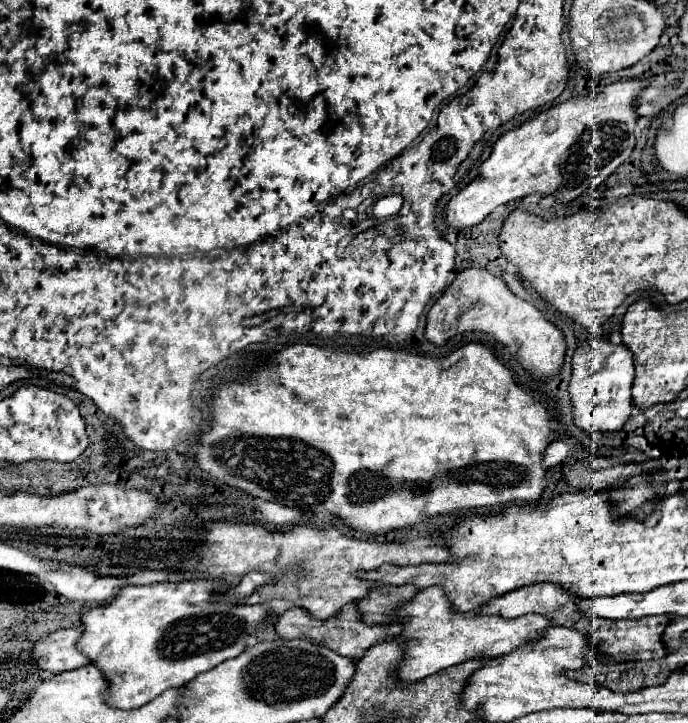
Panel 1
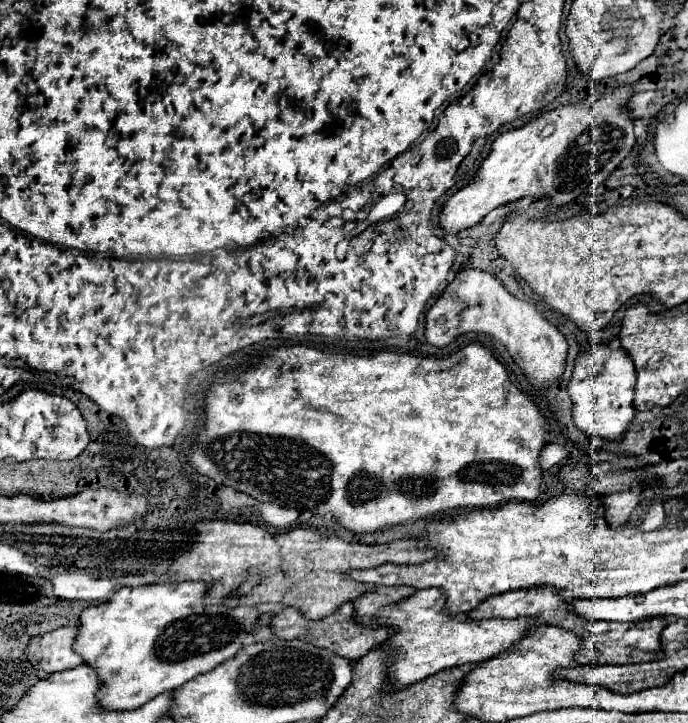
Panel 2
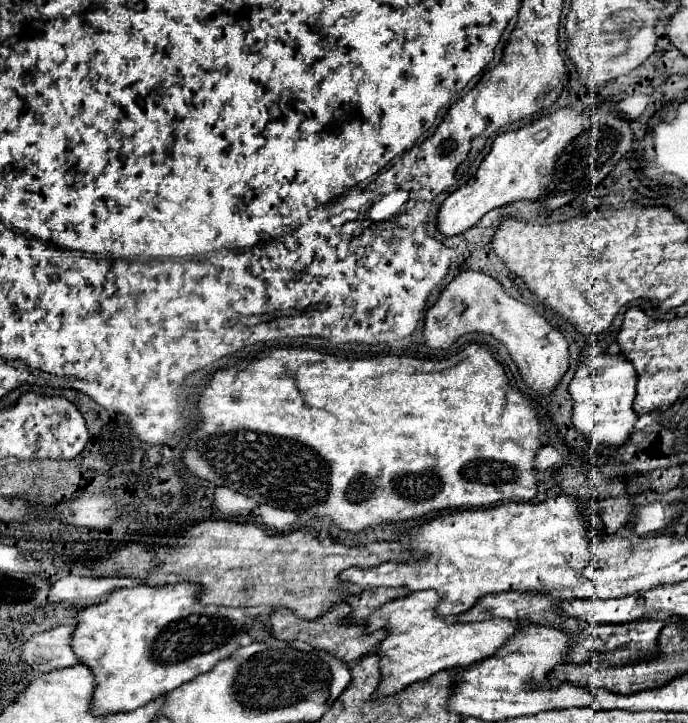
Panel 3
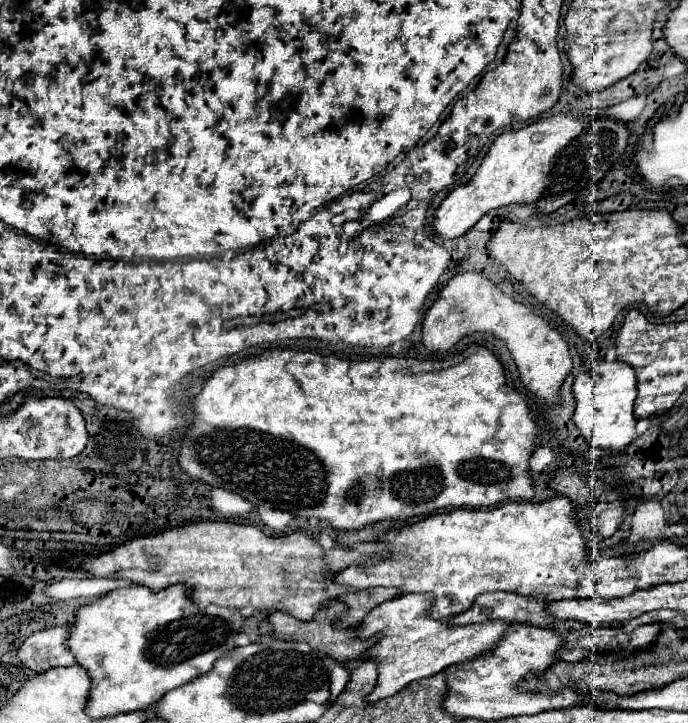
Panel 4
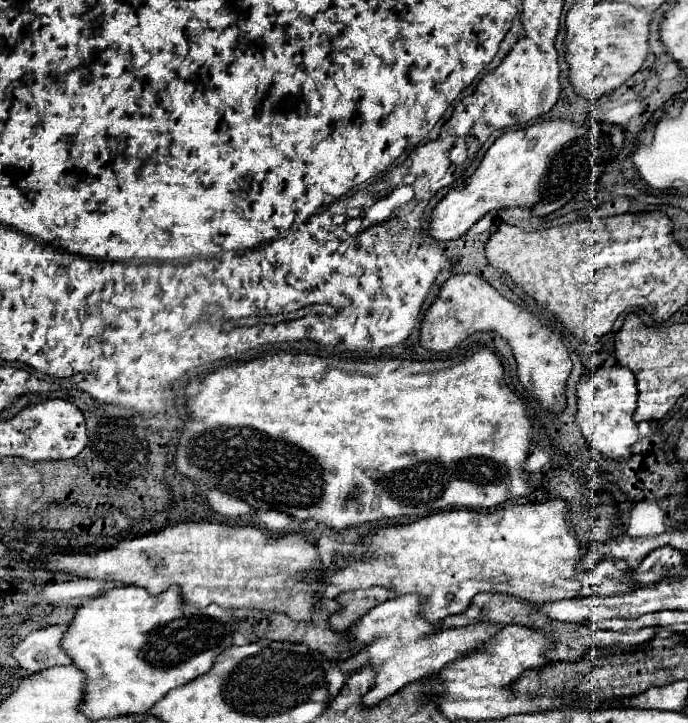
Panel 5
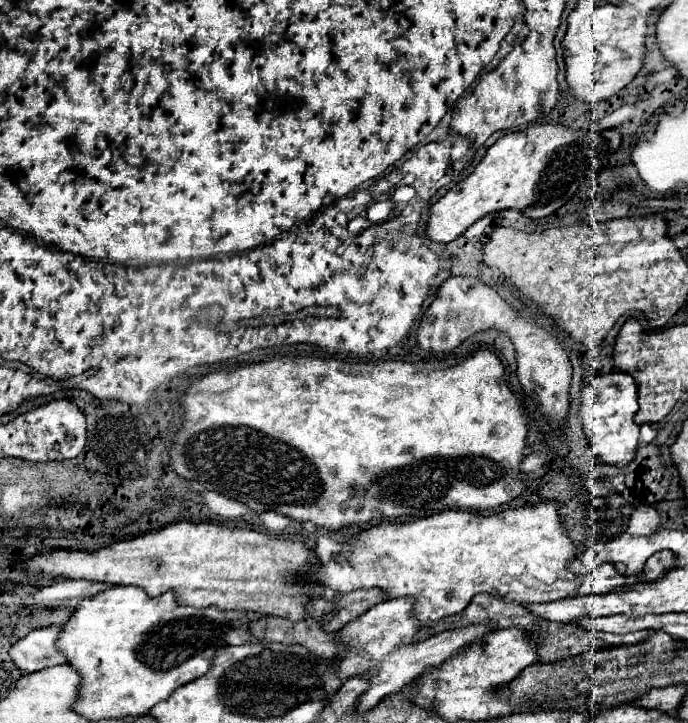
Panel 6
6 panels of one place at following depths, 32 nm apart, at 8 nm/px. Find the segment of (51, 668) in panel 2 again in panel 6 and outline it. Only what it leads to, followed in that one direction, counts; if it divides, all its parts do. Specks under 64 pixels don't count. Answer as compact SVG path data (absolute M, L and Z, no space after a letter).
M46 626L28 632L10 650L12 662L22 672L38 672L48 666L66 664L66 658L56 650L56 640L60 630L62 630L60 626Z

